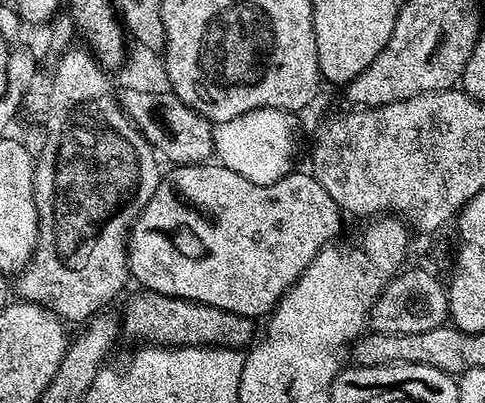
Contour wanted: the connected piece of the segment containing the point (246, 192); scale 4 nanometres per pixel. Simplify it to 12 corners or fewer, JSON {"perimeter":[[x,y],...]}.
{"perimeter":[[174,165],[129,232],[146,291],[261,320],[341,230],[312,173]]}

